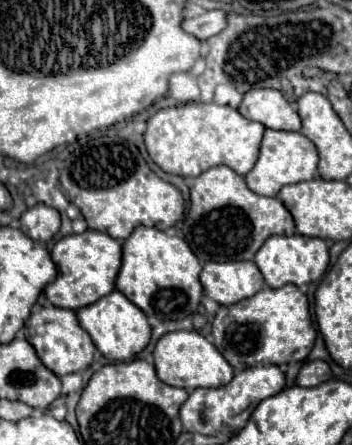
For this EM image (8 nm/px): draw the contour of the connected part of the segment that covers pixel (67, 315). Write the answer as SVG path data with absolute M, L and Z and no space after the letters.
M41 307L41 309L33 311L29 315L29 319L25 321L25 335L27 335L27 341L33 345L41 363L57 377L63 377L63 375L69 375L75 371L83 371L93 361L95 345L93 345L89 333L85 329L81 329L81 325L75 317L75 311L71 311L71 309Z

